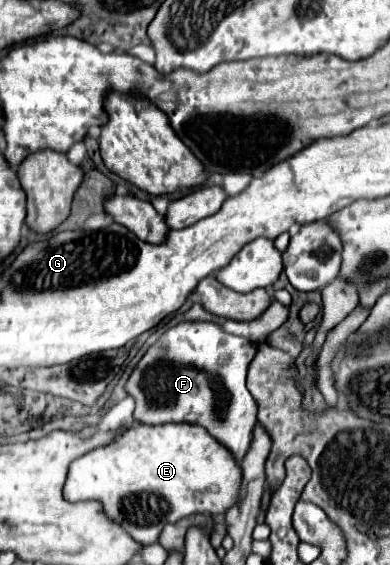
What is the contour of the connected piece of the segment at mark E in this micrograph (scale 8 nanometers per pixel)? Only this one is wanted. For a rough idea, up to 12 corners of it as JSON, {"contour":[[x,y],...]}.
{"contour":[[133,424],[71,462],[63,496],[135,542],[217,514],[241,472],[197,424]]}

